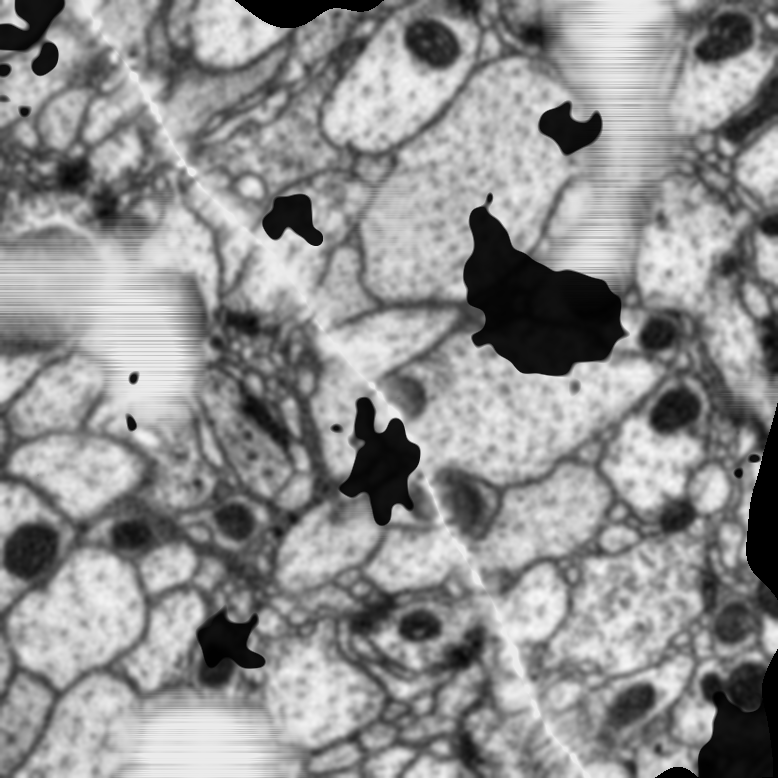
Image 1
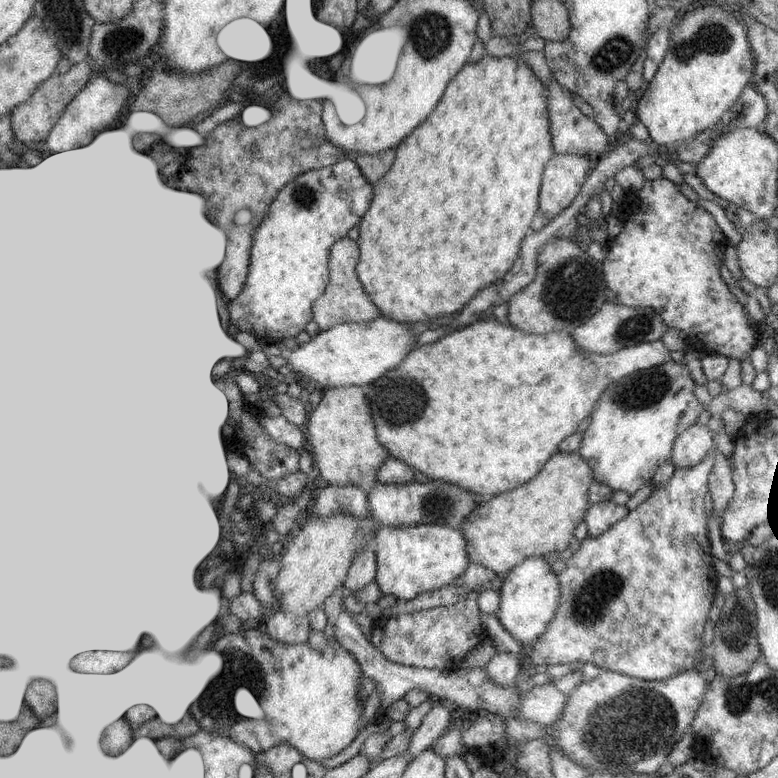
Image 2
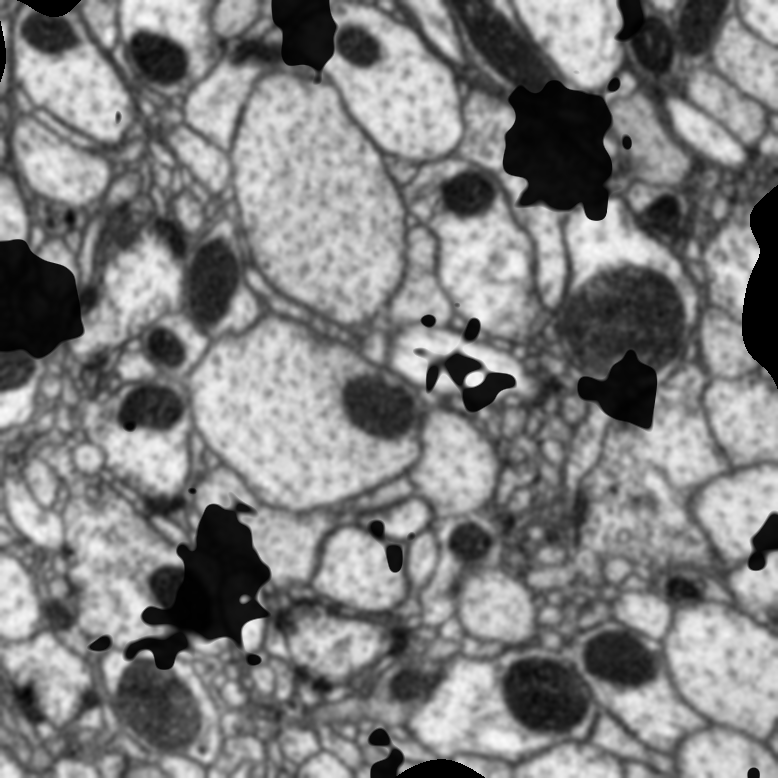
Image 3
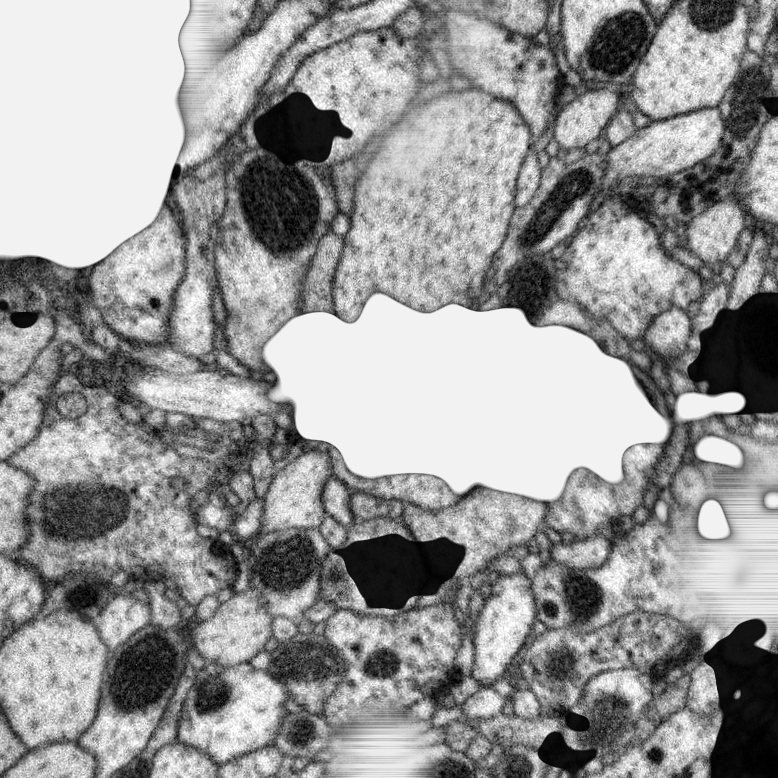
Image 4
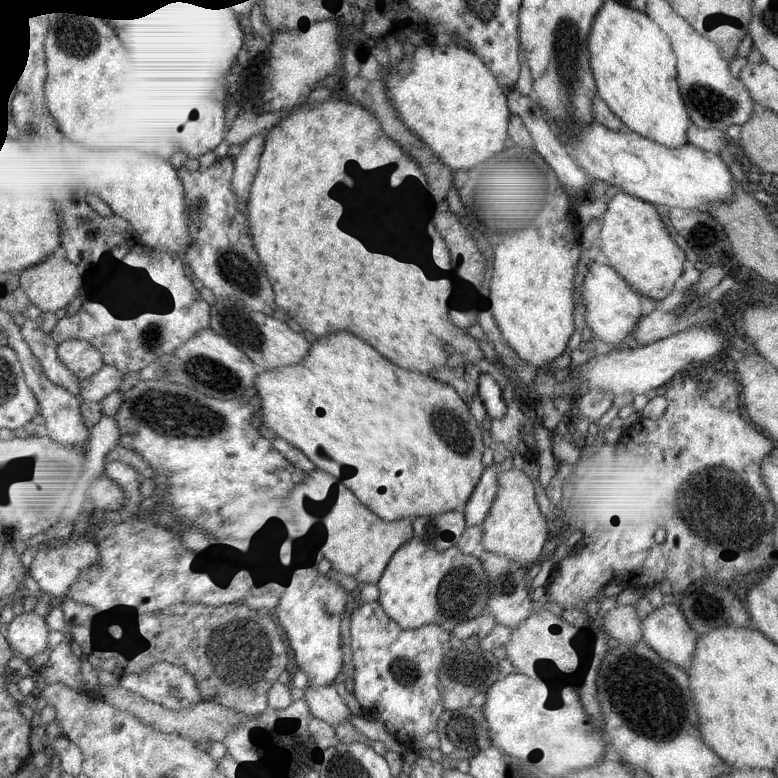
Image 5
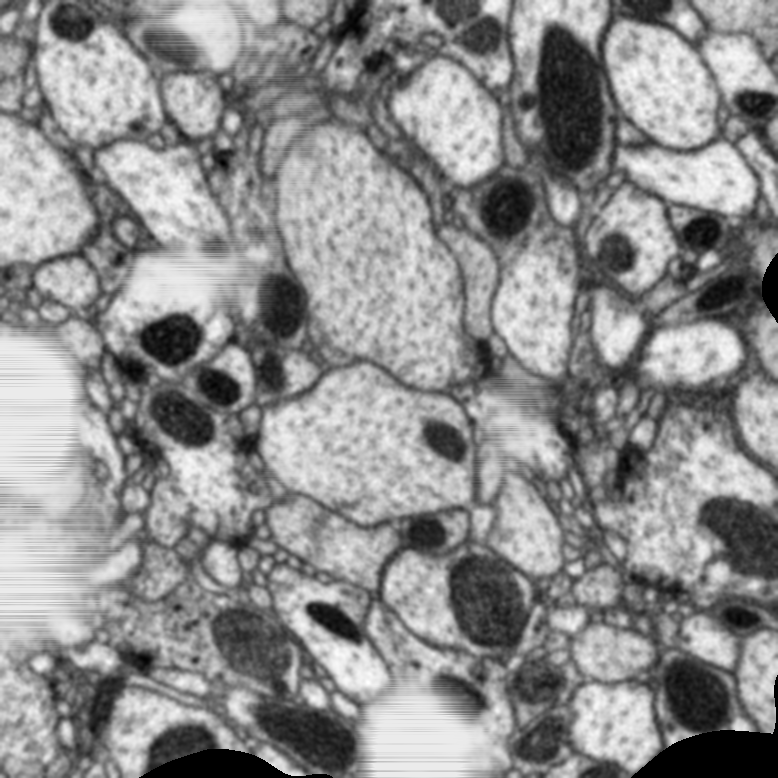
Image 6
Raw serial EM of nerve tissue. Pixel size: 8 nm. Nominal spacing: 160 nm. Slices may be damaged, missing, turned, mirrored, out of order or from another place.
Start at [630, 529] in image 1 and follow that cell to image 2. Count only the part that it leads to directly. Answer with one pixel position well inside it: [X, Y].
[600, 517]

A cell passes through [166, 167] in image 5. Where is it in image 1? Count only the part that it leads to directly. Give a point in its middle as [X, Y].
[771, 168]

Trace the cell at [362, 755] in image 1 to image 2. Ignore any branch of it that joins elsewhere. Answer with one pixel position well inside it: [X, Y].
[355, 770]

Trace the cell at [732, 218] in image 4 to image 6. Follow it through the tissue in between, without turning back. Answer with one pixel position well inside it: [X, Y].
[72, 282]

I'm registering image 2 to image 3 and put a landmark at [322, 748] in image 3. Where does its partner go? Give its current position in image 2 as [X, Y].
[420, 752]

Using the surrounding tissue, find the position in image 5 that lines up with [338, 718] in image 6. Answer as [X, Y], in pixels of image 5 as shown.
[309, 723]

